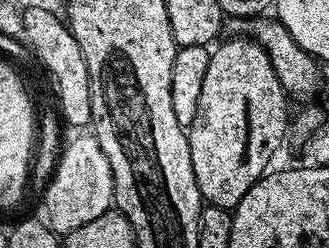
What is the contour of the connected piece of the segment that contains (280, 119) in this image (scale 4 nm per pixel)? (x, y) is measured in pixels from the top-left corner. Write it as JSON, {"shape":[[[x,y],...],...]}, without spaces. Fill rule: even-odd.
{"shape":[[[234,35],[226,40],[230,41],[224,42],[225,40],[223,40],[221,44],[217,46],[219,49],[217,50],[215,48],[213,52],[211,52],[208,72],[204,74],[204,84],[200,90],[200,107],[196,107],[196,119],[188,127],[188,136],[190,138],[190,154],[192,155],[192,171],[196,175],[196,183],[198,184],[198,190],[200,191],[203,202],[207,205],[224,207],[225,209],[233,211],[240,203],[240,199],[244,199],[244,195],[248,195],[250,188],[271,168],[270,160],[277,155],[278,148],[281,147],[282,140],[286,137],[286,124],[292,121],[292,113],[290,117],[290,109],[286,106],[286,101],[288,102],[286,88],[280,83],[280,79],[272,67],[272,59],[268,59],[266,49],[260,47],[256,42],[250,40],[250,38],[245,35]]]}

